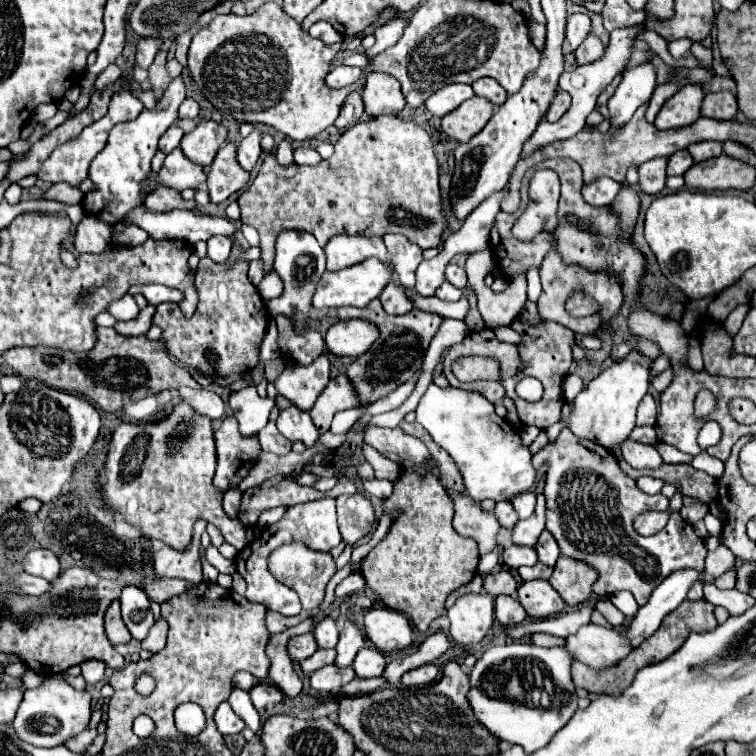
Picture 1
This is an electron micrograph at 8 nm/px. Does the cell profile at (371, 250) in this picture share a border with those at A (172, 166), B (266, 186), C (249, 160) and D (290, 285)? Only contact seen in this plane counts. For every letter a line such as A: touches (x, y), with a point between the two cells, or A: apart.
A: apart
B: touches (351, 235)
C: apart
D: touches (326, 258)

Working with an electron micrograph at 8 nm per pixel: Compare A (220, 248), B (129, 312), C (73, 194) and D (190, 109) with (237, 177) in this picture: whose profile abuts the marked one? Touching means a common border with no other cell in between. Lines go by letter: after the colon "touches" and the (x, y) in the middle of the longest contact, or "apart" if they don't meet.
A: apart
B: apart
C: apart
D: apart

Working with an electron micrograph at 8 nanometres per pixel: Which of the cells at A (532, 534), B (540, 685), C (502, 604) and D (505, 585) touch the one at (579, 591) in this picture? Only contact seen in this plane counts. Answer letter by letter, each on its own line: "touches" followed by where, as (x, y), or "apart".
A: apart
B: apart
C: apart
D: apart

